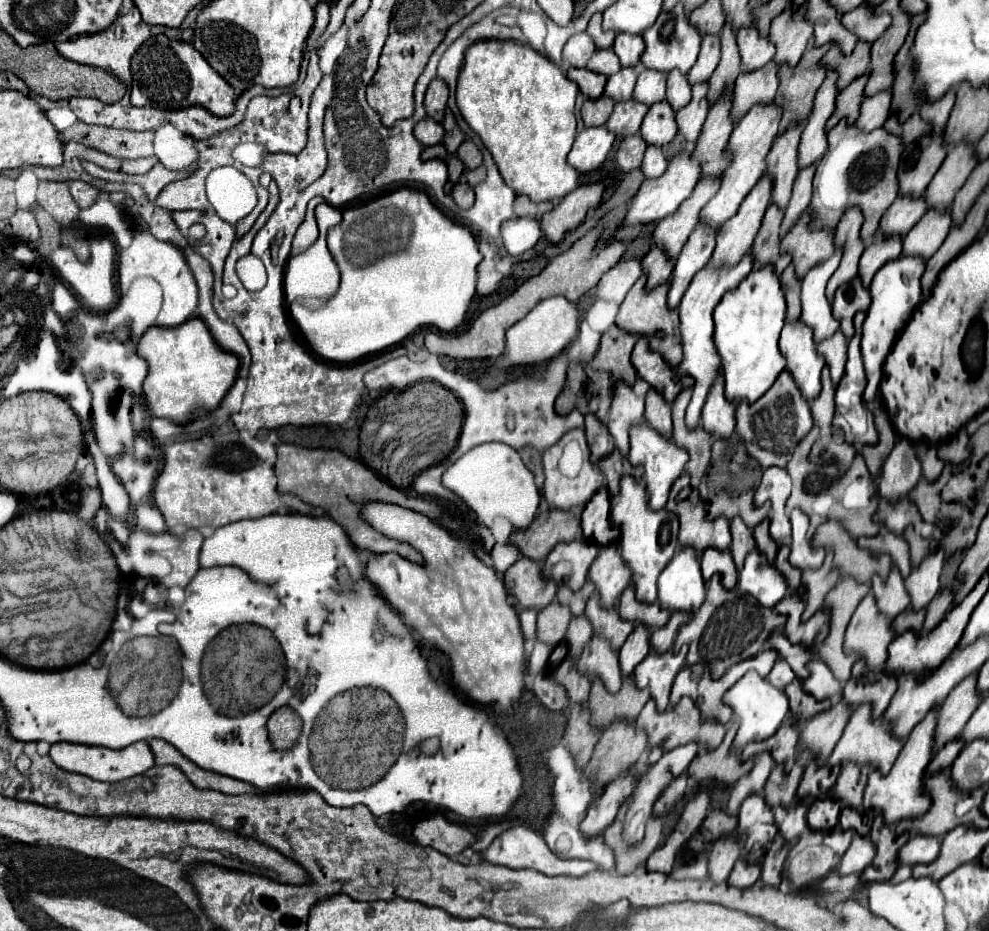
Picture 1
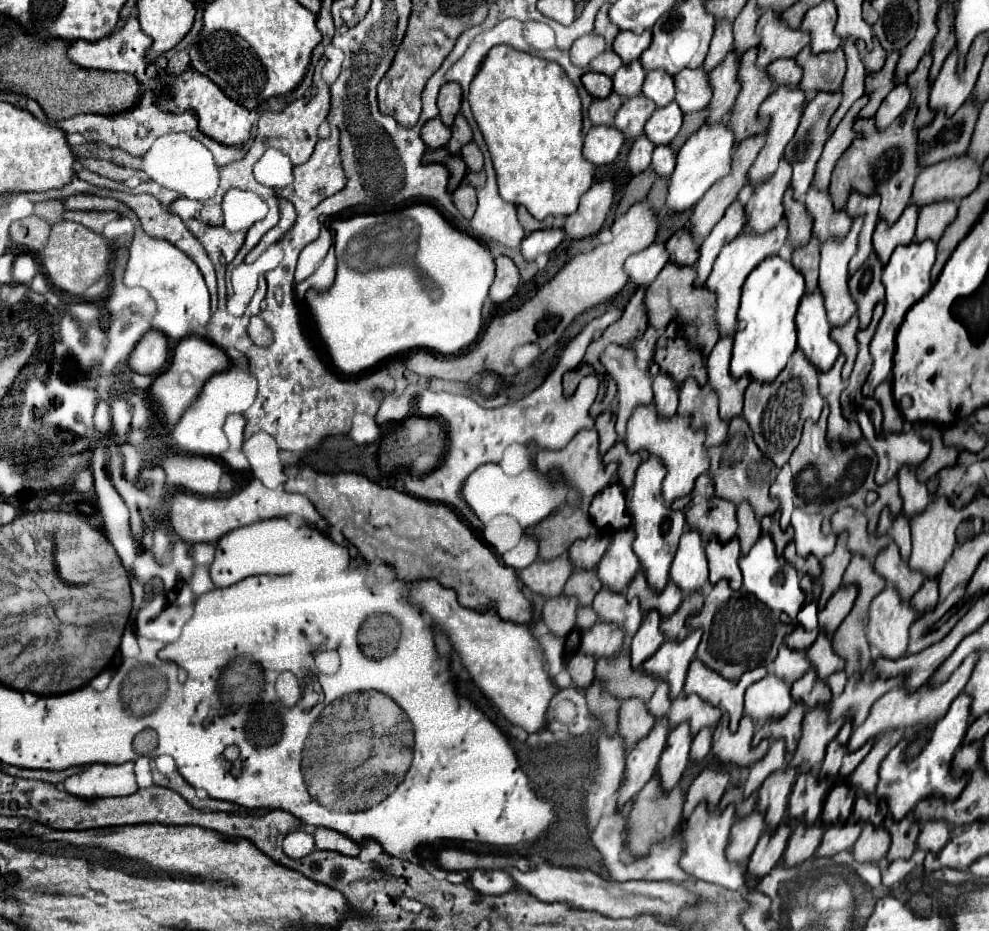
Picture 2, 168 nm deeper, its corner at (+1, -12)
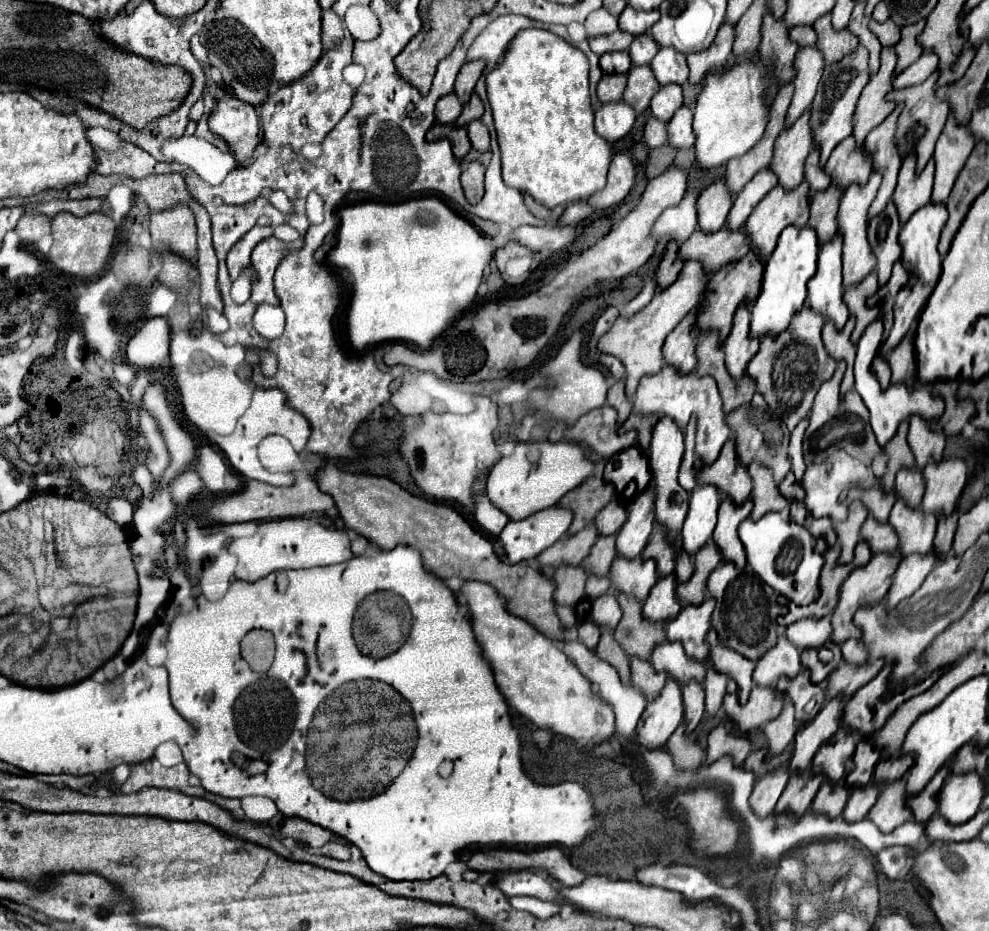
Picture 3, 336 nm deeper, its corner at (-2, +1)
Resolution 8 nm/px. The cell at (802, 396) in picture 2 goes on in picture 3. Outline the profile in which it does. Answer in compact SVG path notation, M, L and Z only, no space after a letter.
M803 304L799 316L791 320L787 332L775 336L775 340L761 340L759 352L747 364L747 374L757 382L757 390L767 400L769 408L775 408L775 414L793 430L799 420L803 420L813 404L813 398L823 384L835 372L835 360L827 356L827 350L821 342L821 328L825 324L823 314L815 312L809 304Z

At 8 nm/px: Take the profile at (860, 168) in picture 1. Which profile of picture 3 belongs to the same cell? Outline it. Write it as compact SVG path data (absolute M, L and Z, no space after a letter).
M935 72L929 80L925 80L923 84L917 84L917 86L911 86L911 88L905 88L905 90L895 90L895 94L891 92L889 98L895 100L897 104L903 102L903 112L899 114L899 122L897 122L897 132L895 132L895 140L897 140L897 148L899 148L899 154L905 158L907 154L911 154L915 150L917 154L917 168L921 170L929 158L933 156L933 148L935 148L935 142L947 122L947 116L949 116L949 108L947 108L947 100L937 100L935 96L935 90L937 90L937 78L939 78L939 72Z

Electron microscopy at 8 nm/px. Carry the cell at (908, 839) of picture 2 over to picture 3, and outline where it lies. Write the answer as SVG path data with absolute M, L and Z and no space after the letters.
M951 764L943 766L943 768L931 778L931 782L923 788L923 792L919 792L919 794L915 794L915 796L909 796L907 804L909 804L909 808L913 810L915 820L927 822L927 820L937 812L937 798L939 798L939 792L941 792L941 788L943 788L945 778L949 776L949 768L951 768Z

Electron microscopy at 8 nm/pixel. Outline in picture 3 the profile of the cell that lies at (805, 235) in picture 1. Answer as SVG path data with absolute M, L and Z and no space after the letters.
M847 136L831 152L825 164L825 170L827 174L833 176L837 184L841 184L843 188L849 188L853 182L859 182L859 184L867 182L867 176L873 172L869 160L871 156L863 152L863 146L857 146L855 138Z

